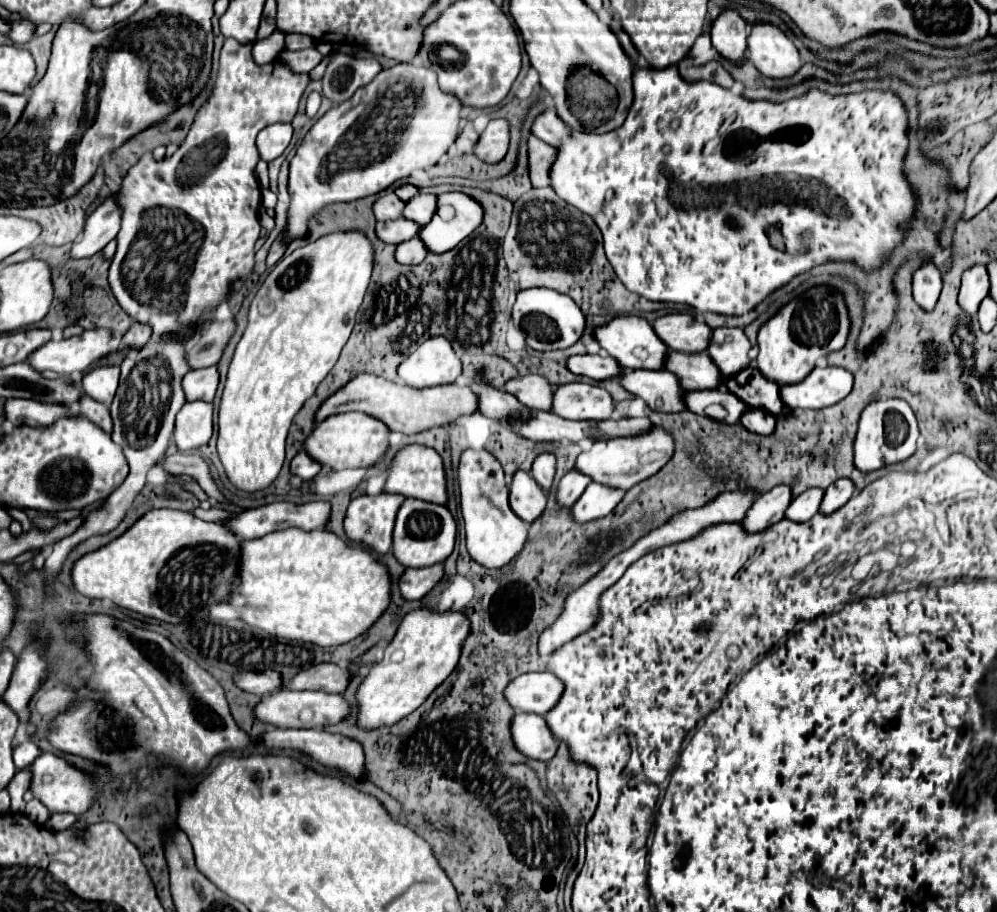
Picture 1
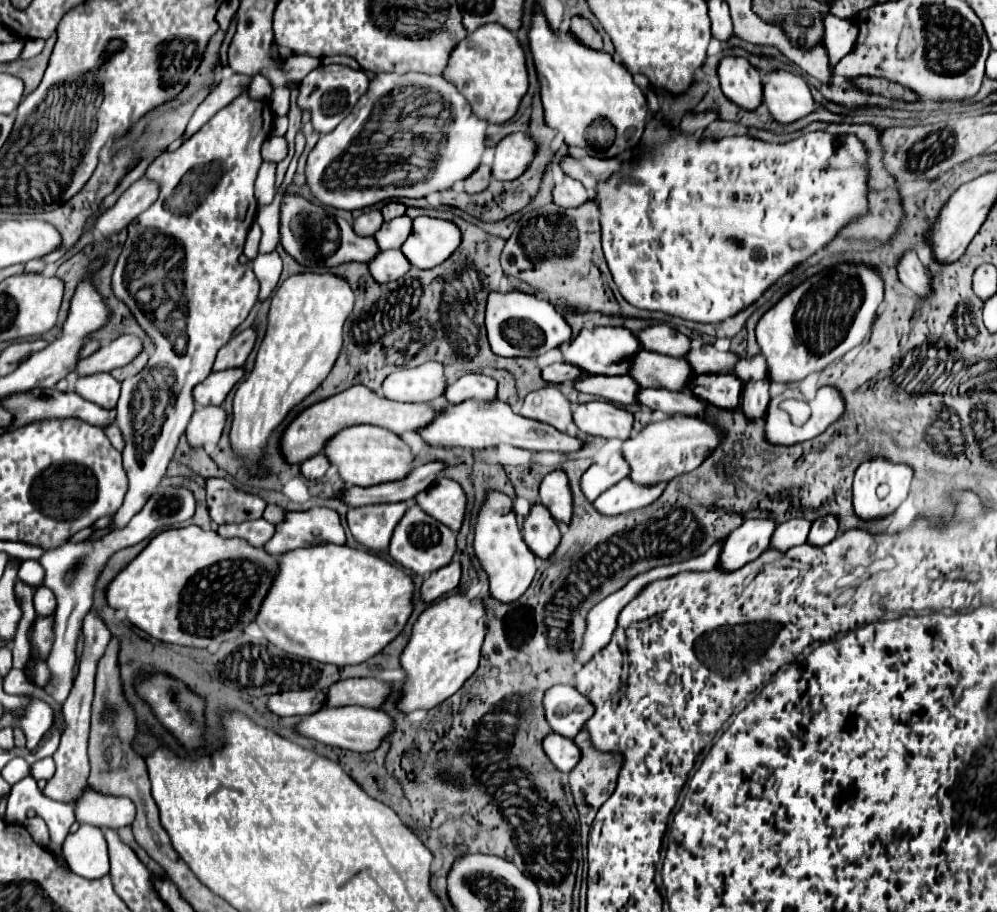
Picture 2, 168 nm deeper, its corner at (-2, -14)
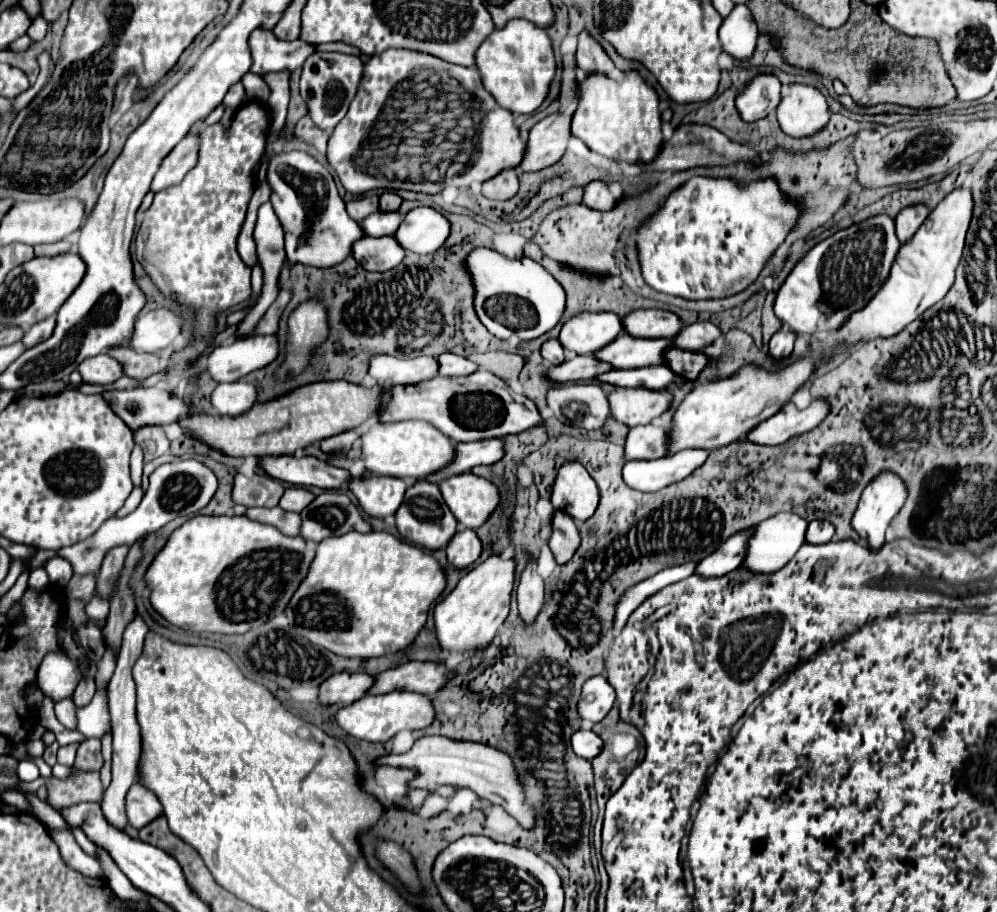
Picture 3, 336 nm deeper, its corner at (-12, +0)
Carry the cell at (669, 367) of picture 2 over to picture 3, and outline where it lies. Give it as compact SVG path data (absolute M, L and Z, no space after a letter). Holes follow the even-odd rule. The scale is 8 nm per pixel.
M628 333L616 337L604 349L598 349L594 357L610 363L614 369L636 369L664 363L664 349L672 347L668 339L636 339Z

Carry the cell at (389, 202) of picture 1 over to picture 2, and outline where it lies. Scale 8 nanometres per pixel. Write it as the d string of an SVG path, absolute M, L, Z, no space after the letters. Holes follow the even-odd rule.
M372 209L372 211L368 211L368 213L364 213L364 215L360 215L356 221L354 221L354 231L358 233L358 235L374 235L374 231L378 231L378 227L382 227L382 223L384 223L384 219L382 219L382 213L378 211L378 209Z

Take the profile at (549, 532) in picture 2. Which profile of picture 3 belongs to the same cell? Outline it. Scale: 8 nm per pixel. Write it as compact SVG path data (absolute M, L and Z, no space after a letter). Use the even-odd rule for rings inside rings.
M556 511L552 519L552 535L550 535L550 549L554 553L556 563L564 565L566 561L570 561L578 547L580 547L580 535L572 517L568 517L562 511Z

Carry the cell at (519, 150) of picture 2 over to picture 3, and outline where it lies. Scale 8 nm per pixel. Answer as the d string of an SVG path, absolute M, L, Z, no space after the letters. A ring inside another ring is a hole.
M554 113L542 119L528 137L528 149L520 165L522 171L540 171L550 165L556 165L564 153L570 139L570 121L568 113Z

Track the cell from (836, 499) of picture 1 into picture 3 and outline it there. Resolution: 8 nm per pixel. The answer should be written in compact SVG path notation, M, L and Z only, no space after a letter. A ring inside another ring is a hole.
M812 521L812 523L808 525L806 543L822 545L822 543L832 541L832 537L834 537L834 527L832 527L832 523L828 523L828 521Z

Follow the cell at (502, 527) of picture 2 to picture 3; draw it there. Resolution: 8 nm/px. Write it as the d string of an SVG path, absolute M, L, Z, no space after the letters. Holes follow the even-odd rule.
M528 561L518 585L518 609L522 621L526 625L532 625L542 605L544 605L544 581L536 573L536 561Z

